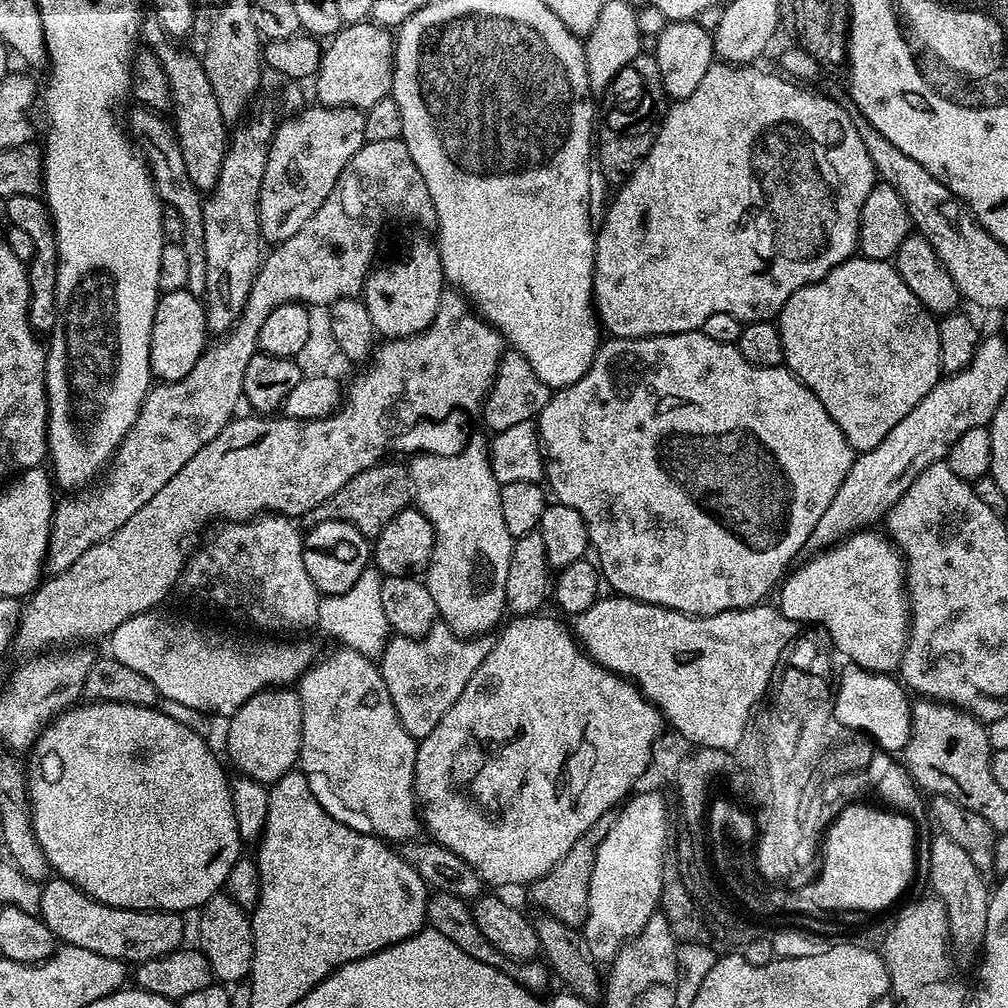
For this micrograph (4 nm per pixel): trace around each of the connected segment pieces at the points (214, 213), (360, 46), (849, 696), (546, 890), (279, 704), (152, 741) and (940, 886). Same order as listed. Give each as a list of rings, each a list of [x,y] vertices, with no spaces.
[[[268,112],[254,117],[237,132],[233,131],[224,151],[218,182],[203,201],[206,246],[206,290],[203,299],[206,301],[204,313],[208,315],[208,330],[212,334],[227,333],[236,325],[236,319],[246,306],[256,271],[260,268],[260,187],[273,131],[274,119]]]
[[[375,22],[348,24],[331,37],[332,44],[323,49],[320,68],[314,77],[316,96],[326,108],[367,110],[392,91],[392,57],[394,36],[387,27]]]
[[[848,666],[840,676],[840,685],[834,688],[835,723],[844,728],[860,728],[856,730],[862,730],[885,752],[903,753],[912,725],[912,704],[907,695],[905,685],[895,675]]]
[[[617,809],[606,810],[606,814],[602,814],[602,818],[598,818],[598,822],[594,822],[594,826],[590,826],[590,830],[586,830],[586,834],[582,834],[582,838],[578,838],[574,846],[570,846],[570,850],[566,850],[564,857],[545,876],[539,876],[532,881],[530,885],[532,900],[541,908],[539,910],[541,913],[552,916],[563,924],[583,925],[584,919],[588,916],[590,874],[594,870],[596,851],[602,838],[610,834],[610,826],[614,826],[614,822],[618,822]]]
[[[281,686],[254,694],[227,721],[228,756],[241,777],[271,786],[297,767],[302,742],[300,693]]]
[[[109,700],[77,703],[61,711],[36,737],[36,756],[26,761],[28,807],[36,842],[45,852],[49,869],[59,879],[69,880],[88,896],[115,908],[143,908],[162,912],[187,913],[187,908],[199,909],[210,897],[217,895],[227,885],[228,875],[236,860],[241,859],[242,841],[238,822],[234,822],[230,776],[224,773],[220,760],[208,749],[208,740],[170,718],[159,707],[143,708],[137,704],[119,704]]]
[[[936,834],[928,848],[928,880],[932,883],[931,891],[946,910],[951,951],[964,960],[970,959],[975,952],[977,955],[984,942],[990,888],[984,885],[987,884],[985,877],[974,866],[970,854],[949,836]]]

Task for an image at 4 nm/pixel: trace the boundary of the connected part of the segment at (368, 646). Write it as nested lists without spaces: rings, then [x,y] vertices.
[[[369,566],[358,574],[358,582],[342,594],[321,595],[318,602],[316,624],[324,632],[329,632],[345,648],[353,648],[358,654],[369,658],[379,657],[384,645],[390,639],[389,624],[382,608],[381,591],[385,577],[379,568]]]

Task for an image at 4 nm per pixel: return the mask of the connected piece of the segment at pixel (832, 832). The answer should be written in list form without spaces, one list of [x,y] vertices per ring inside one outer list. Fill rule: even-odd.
[[[853,802],[846,808],[841,808],[836,812],[836,821],[829,823],[826,829],[826,835],[822,840],[822,859],[819,861],[818,867],[820,866],[820,877],[813,882],[812,885],[806,888],[806,900],[809,905],[813,908],[822,908],[825,913],[832,912],[834,910],[862,910],[871,914],[876,914],[879,908],[888,908],[904,891],[908,888],[908,883],[912,880],[912,875],[916,872],[916,832],[917,829],[912,825],[908,817],[895,811],[885,810],[883,807],[875,806],[871,808],[871,803],[868,802]]]

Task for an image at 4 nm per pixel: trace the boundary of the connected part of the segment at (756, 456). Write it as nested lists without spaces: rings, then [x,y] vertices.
[[[702,330],[679,332],[669,336],[605,339],[600,347],[596,349],[596,357],[593,358],[592,365],[588,367],[586,374],[582,374],[582,378],[578,378],[578,382],[568,384],[565,388],[553,391],[550,402],[546,402],[546,406],[540,411],[538,435],[543,451],[546,453],[546,481],[548,480],[549,484],[547,484],[547,487],[550,489],[550,492],[550,487],[552,487],[552,492],[556,495],[553,497],[559,503],[570,506],[574,510],[578,510],[578,514],[582,514],[582,518],[588,527],[589,545],[598,550],[598,560],[596,562],[598,571],[601,576],[609,580],[611,591],[622,596],[628,596],[631,600],[641,600],[647,604],[657,604],[663,608],[669,608],[672,612],[684,612],[687,616],[713,616],[719,612],[729,612],[739,608],[754,608],[757,604],[761,603],[765,599],[764,595],[772,587],[773,591],[781,583],[788,563],[800,551],[805,551],[814,526],[818,526],[818,518],[822,518],[822,514],[826,514],[826,506],[830,506],[830,502],[834,502],[834,494],[838,494],[838,490],[842,486],[842,482],[846,478],[846,474],[850,470],[854,459],[850,442],[846,442],[846,434],[842,434],[842,430],[838,430],[834,418],[830,418],[830,414],[826,414],[826,406],[822,406],[822,402],[818,402],[818,398],[814,398],[812,391],[798,377],[792,375],[787,367],[759,368],[754,366],[750,362],[746,362],[746,358],[742,358],[737,345],[714,342],[714,338],[706,338],[706,334]]]

